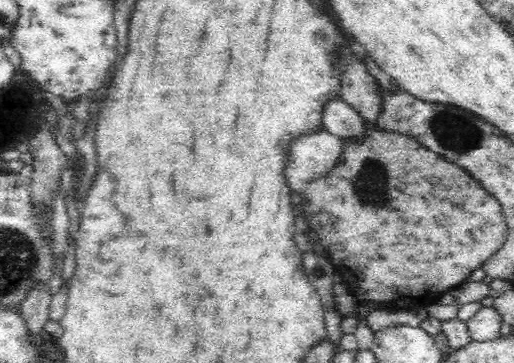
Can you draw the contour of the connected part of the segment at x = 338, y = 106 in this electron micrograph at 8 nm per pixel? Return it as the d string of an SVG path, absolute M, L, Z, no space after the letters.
M340 95L328 98L322 106L322 126L341 139L364 134L362 118L363 116Z

